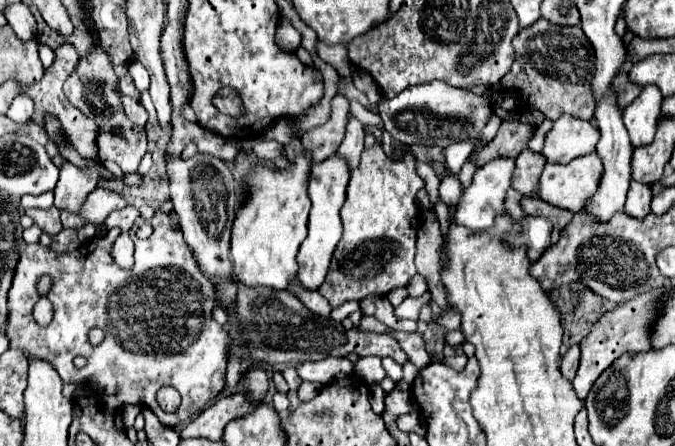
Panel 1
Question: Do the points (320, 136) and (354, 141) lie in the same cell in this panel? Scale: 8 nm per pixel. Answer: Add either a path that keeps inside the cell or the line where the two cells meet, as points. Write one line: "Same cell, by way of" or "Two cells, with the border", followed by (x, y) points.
Two cells, with the border (336, 154), (338, 147), (342, 144), (342, 141), (346, 136), (346, 129), (350, 117), (352, 116)

